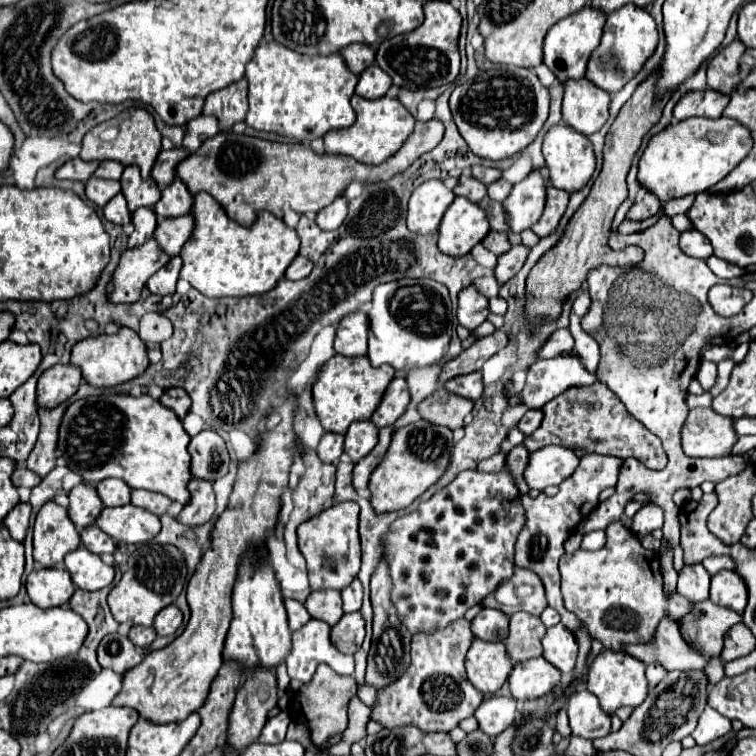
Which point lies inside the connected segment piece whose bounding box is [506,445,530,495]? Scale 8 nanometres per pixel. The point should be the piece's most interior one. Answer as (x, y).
(517, 457)

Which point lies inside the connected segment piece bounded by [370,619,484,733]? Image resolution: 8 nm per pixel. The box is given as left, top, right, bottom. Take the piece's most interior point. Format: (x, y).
(433, 694)

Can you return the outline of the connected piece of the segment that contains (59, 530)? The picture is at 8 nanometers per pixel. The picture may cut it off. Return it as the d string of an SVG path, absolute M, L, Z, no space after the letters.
M44 503L34 523L34 561L42 567L56 567L64 555L80 545L80 535L64 507Z

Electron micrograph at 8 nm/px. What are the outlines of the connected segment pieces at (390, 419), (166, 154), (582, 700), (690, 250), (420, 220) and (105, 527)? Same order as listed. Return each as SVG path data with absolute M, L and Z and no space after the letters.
M396 375L390 383L390 387L386 389L378 409L374 411L374 415L370 417L370 421L382 429L382 427L390 427L396 423L396 419L406 411L410 403L410 393L408 393L408 385L404 375Z
M170 149L170 151L162 151L160 155L158 155L158 159L156 159L156 165L154 165L154 169L152 169L152 179L154 179L154 183L158 185L158 189L162 189L162 187L168 187L172 181L174 181L174 177L176 177L176 167L178 167L178 163L182 161L182 159L186 159L188 157L188 153L184 151L184 149Z
M582 689L572 693L566 711L570 717L572 735L592 741L610 733L610 715L602 713L598 699L590 691Z
M688 229L688 231L680 233L680 249L686 255L698 257L698 259L706 259L712 255L710 241L698 229Z
M424 181L418 185L408 203L408 229L420 235L436 233L438 225L454 201L454 193L442 181Z
M130 503L122 507L104 507L96 525L114 541L148 543L160 531L160 517Z

